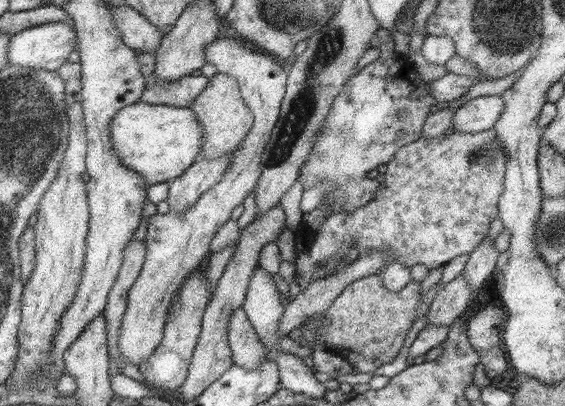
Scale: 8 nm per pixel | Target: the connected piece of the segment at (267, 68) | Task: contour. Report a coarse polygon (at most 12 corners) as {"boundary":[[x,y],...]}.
{"boundary":[[219,37],[204,61],[254,121],[220,182],[152,215],[117,347],[136,367],[210,240],[260,177],[285,95],[281,60]]}

